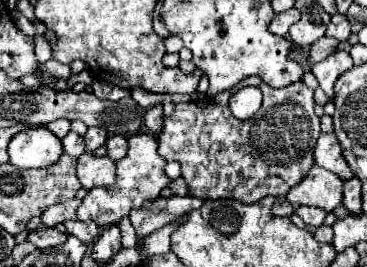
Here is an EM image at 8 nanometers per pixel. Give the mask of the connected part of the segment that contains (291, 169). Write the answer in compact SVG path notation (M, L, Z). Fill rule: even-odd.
M249 77L239 87L245 87L245 85L259 87L263 93L261 109L247 121L237 121L227 107L227 101L233 95L233 89L227 89L215 97L205 97L201 101L177 103L173 115L165 117L163 121L163 133L157 137L159 153L165 157L165 161L177 161L181 165L183 179L189 187L189 195L193 197L199 197L203 201L237 199L241 203L257 203L269 195L285 197L293 185L305 179L305 175L309 173L309 167L315 163L313 143L317 143L321 129L319 129L319 117L315 115L313 89L309 89L303 81L297 81L291 87L273 89L273 87L267 87L267 83L263 83L259 77Z

